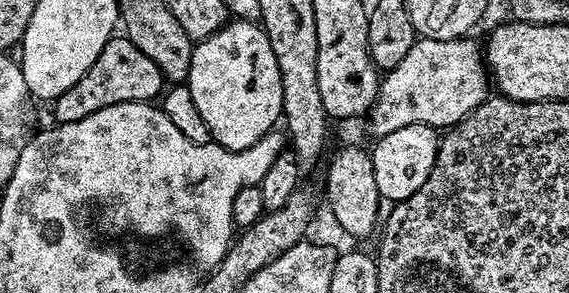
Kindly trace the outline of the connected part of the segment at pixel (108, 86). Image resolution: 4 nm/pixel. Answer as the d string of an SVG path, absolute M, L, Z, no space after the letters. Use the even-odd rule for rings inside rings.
M113 35L106 47L102 47L102 55L94 59L94 67L90 67L90 71L86 71L86 75L82 75L82 79L70 87L70 91L56 98L55 120L59 123L74 123L78 119L86 119L86 115L94 115L94 111L102 111L102 107L131 101L151 102L161 96L165 85L162 71L158 71L158 63L154 63L150 55L142 55L142 51L134 47L127 35Z

